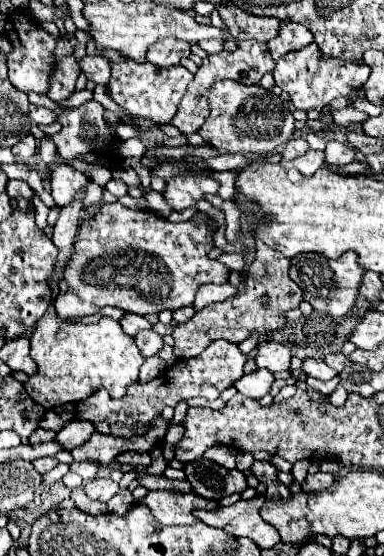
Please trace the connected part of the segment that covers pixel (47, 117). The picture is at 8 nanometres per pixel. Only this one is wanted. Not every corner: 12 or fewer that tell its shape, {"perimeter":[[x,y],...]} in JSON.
{"perimeter":[[29,106],[29,116],[39,126],[53,124],[55,112]]}

